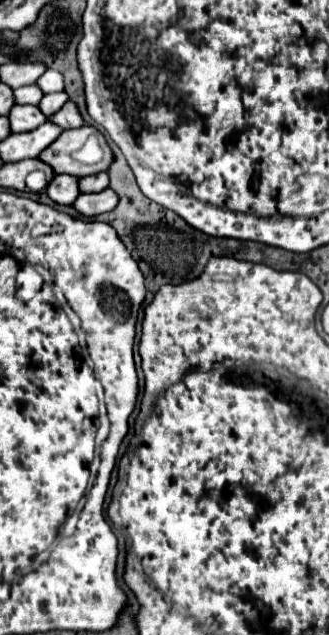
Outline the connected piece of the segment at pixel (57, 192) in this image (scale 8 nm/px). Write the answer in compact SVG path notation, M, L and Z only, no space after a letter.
M55 175L49 187L49 199L57 205L73 205L79 195L79 179L73 175Z

